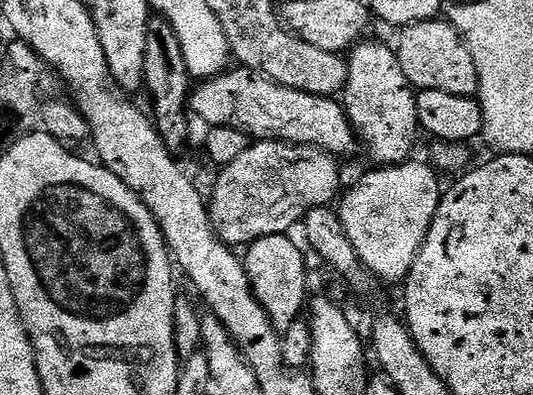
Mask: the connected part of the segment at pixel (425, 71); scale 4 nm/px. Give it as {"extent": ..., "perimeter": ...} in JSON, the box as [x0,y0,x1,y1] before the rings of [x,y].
{"extent":[396,20,477,98],"perimeter":[[[449,20],[421,21],[405,26],[399,33],[402,34],[398,37],[396,52],[400,67],[404,67],[404,75],[415,90],[448,91],[448,95],[477,98],[476,59],[472,59],[472,51]]]}

